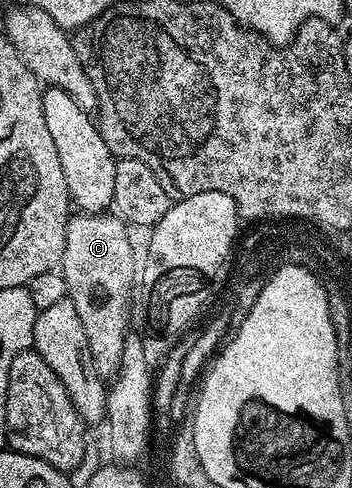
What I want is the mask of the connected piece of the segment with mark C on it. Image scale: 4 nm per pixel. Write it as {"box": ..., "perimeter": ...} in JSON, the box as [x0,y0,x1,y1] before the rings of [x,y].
{"box":[60,212,136,380],"perimeter":[[[78,212],[66,225],[60,269],[66,281],[68,301],[76,308],[80,324],[84,324],[84,336],[88,336],[88,352],[92,352],[94,367],[103,380],[112,378],[127,340],[126,290],[136,282],[134,246],[130,243],[129,233],[131,231],[126,223],[110,212]]]}

